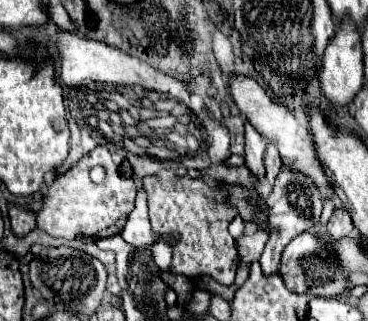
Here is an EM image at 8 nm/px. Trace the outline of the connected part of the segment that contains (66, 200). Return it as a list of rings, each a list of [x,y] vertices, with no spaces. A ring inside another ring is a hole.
[[[98,145],[94,151],[84,155],[76,165],[72,165],[66,173],[56,175],[42,201],[42,209],[36,213],[38,227],[50,233],[52,237],[66,237],[66,239],[74,239],[78,235],[102,239],[120,233],[130,211],[134,209],[136,197],[134,179],[124,177],[118,171],[120,163],[122,161],[116,153],[110,153],[104,145]],[[94,165],[102,165],[106,171],[106,179],[100,185],[92,183],[88,177]]]

